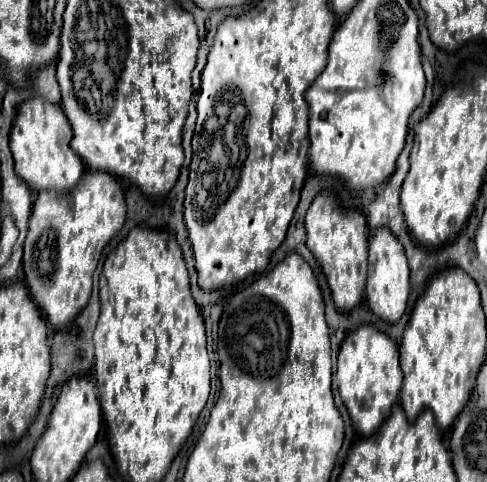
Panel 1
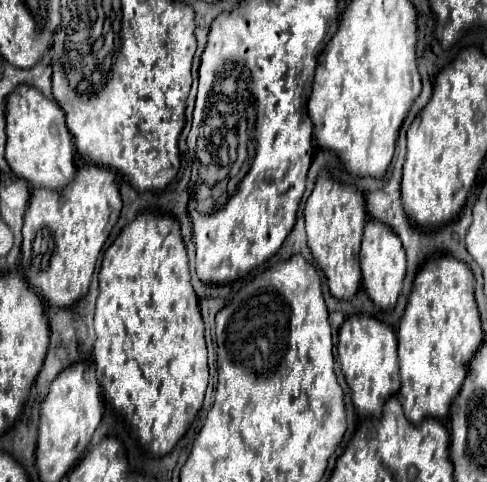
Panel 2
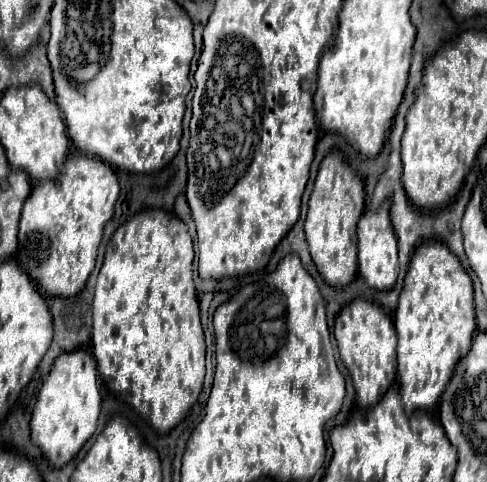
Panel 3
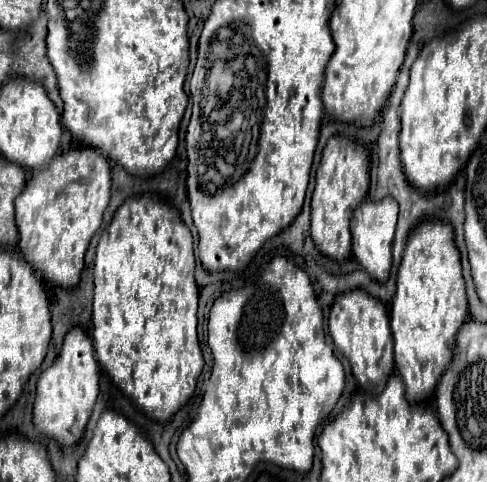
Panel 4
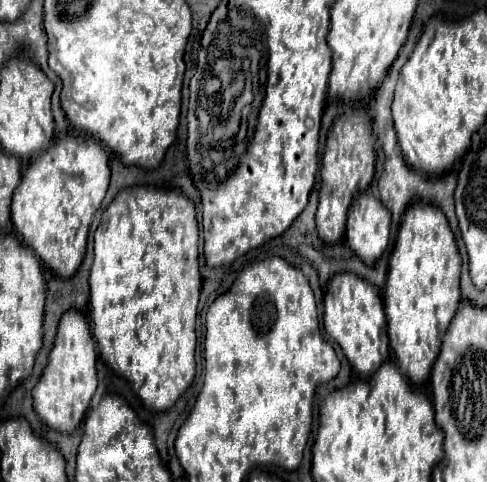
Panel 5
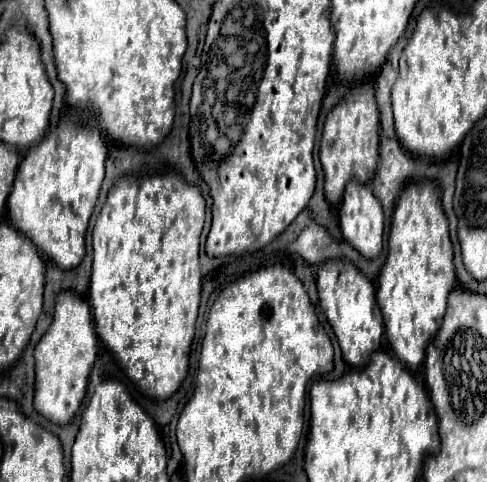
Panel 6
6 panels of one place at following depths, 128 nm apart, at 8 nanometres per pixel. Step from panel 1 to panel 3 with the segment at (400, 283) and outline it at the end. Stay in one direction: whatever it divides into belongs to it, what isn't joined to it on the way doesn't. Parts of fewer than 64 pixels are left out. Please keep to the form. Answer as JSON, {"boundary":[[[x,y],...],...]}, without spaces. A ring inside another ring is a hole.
{"boundary":[[[386,202],[380,210],[366,210],[358,222],[358,268],[362,278],[378,292],[392,290],[398,280],[398,240],[392,232],[392,224],[388,220],[390,204]]]}

